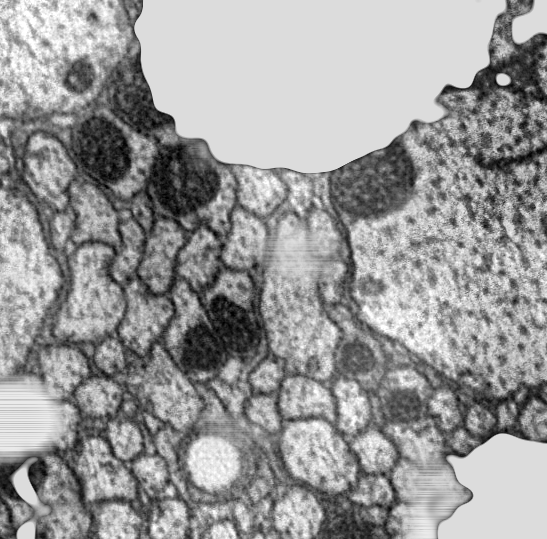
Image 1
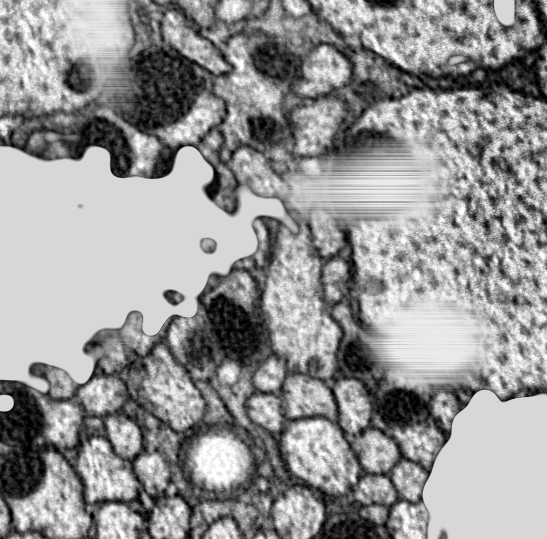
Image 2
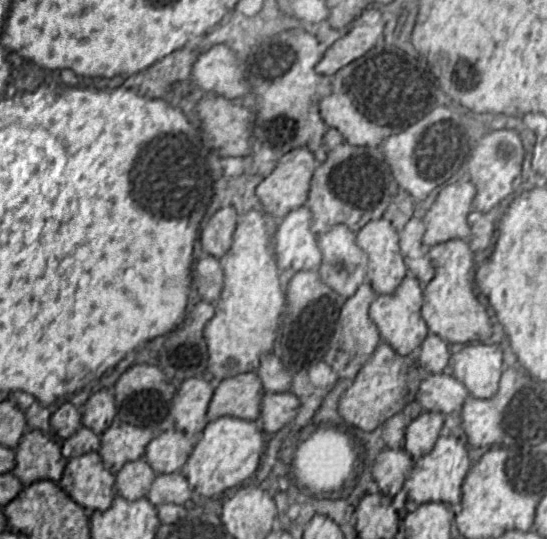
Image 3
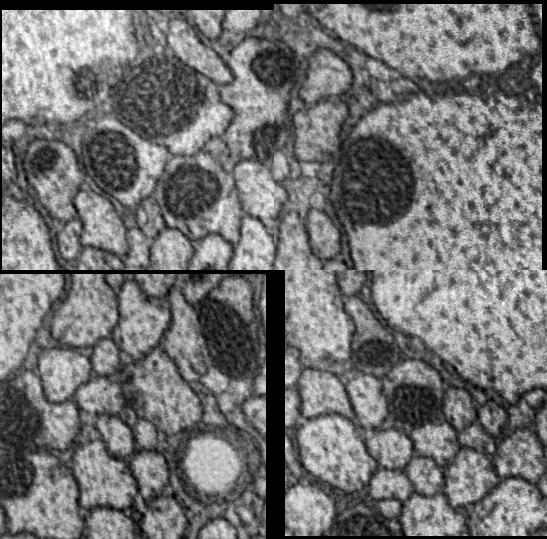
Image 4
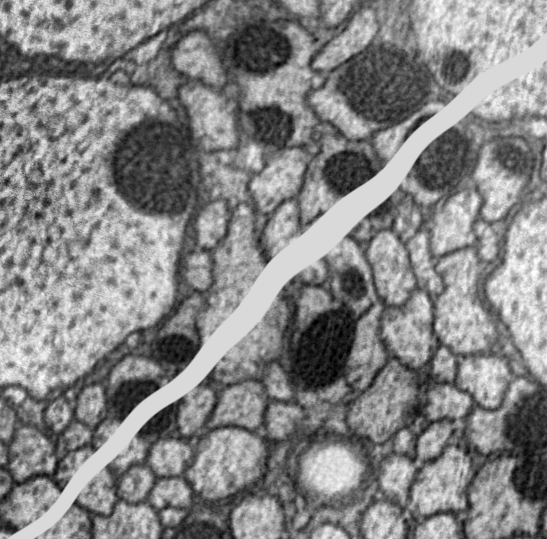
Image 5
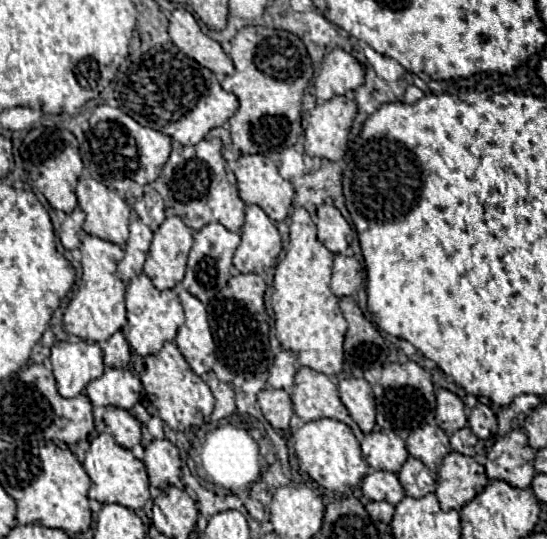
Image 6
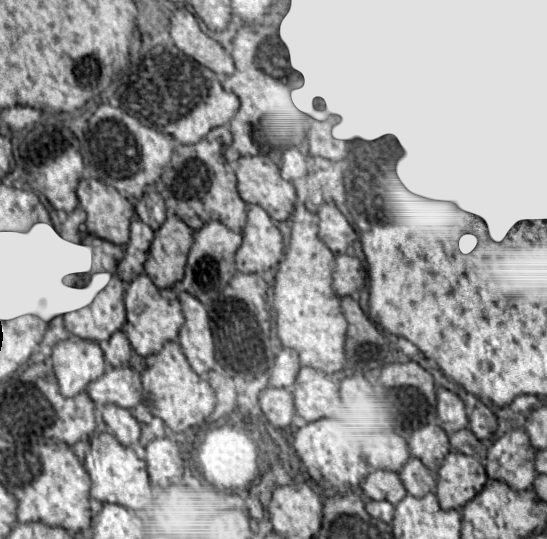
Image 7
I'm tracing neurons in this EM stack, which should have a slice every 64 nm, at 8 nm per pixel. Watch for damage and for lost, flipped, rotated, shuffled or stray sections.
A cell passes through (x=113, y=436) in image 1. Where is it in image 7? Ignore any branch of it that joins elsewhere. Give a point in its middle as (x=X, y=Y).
(x=127, y=431)

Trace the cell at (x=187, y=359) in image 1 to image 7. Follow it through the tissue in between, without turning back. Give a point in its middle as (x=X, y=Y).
(x=196, y=339)

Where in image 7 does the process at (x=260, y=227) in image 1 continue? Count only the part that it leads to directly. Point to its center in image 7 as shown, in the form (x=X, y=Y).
(x=262, y=250)

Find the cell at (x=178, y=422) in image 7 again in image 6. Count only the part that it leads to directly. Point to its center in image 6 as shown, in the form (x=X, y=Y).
(x=170, y=389)

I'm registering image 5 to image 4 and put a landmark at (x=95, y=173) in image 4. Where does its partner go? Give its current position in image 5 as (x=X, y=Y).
(x=461, y=172)

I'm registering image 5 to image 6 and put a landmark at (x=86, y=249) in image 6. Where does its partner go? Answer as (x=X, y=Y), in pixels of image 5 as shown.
(x=471, y=261)

